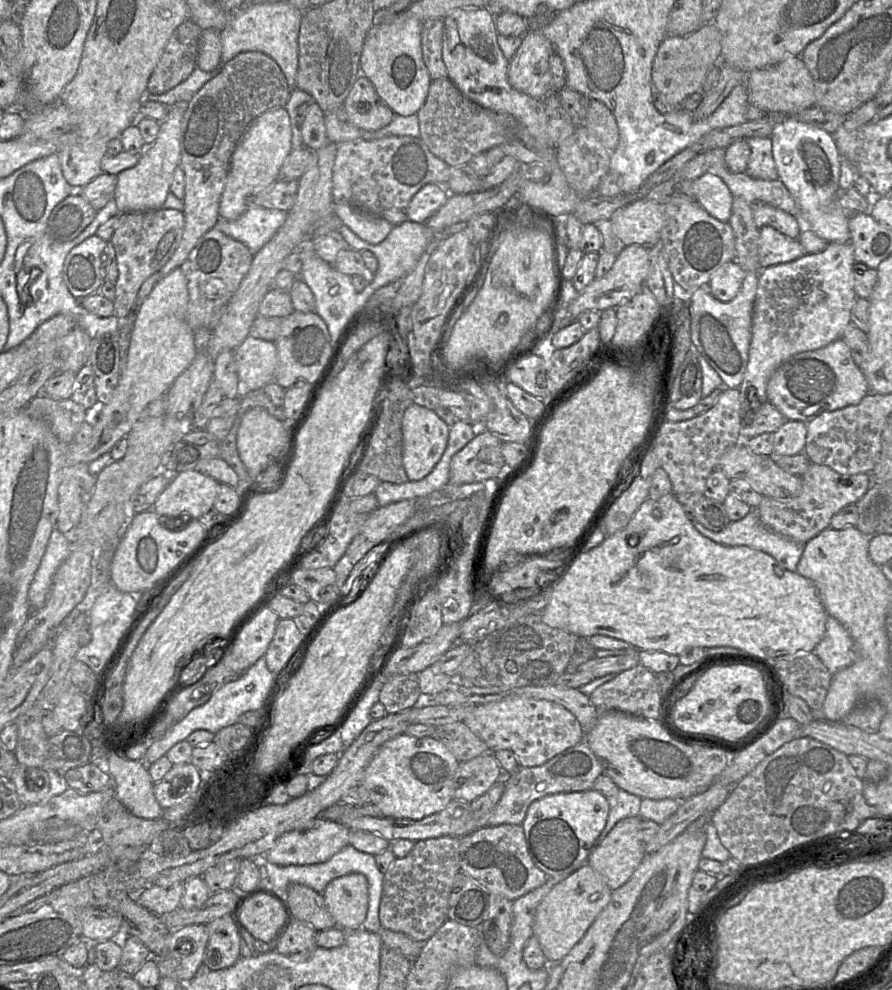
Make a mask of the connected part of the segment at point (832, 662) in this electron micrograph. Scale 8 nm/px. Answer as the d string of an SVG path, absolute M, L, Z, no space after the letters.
M834 617L826 620L824 637L814 652L834 675L849 666L855 659L855 646L847 629Z

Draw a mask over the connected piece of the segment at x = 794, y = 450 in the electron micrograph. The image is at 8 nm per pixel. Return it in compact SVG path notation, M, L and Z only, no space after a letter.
M787 420L773 433L774 455L796 455L804 451L807 436L807 423Z

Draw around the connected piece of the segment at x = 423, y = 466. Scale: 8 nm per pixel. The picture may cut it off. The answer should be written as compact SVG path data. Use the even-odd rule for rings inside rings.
M412 403L404 412L401 428L405 472L410 481L421 480L433 470L442 457L448 443L450 427L434 410Z

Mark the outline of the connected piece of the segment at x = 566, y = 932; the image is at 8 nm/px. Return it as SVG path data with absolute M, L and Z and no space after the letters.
M584 864L556 884L536 909L533 936L537 938L550 965L561 961L581 940L611 899L612 890L593 868Z

